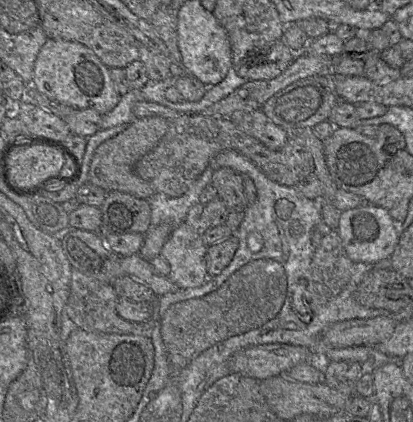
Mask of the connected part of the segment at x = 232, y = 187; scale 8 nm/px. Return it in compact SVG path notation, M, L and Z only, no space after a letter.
M228 167L213 172L211 185L216 189L228 210L245 211L249 205L244 194L243 180L240 173Z

